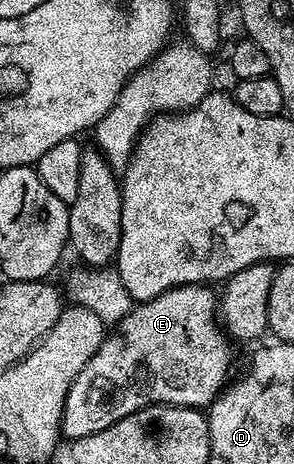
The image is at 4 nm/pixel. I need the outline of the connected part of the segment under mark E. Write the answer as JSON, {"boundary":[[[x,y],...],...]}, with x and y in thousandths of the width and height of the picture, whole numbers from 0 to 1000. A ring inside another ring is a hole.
{"boundary":[[[684,612],[602,616],[534,642],[463,653],[446,675],[388,700],[381,716],[391,718],[354,722],[330,763],[303,772],[289,797],[276,797],[276,806],[255,810],[248,832],[235,832],[207,925],[231,950],[252,953],[357,927],[384,918],[384,909],[514,871],[585,871],[680,884],[721,871],[776,825],[793,741],[738,688],[738,638],[718,627],[714,619]]]}

